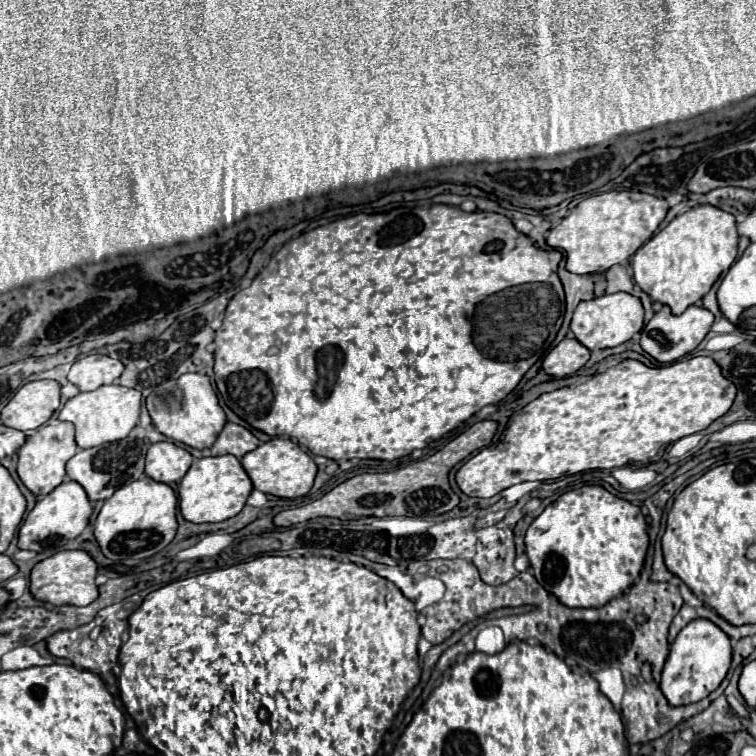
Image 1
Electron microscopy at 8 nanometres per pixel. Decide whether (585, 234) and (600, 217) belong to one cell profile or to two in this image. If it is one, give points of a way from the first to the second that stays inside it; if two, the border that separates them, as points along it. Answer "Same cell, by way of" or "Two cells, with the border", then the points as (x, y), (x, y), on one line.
Same cell, by way of (593, 224)

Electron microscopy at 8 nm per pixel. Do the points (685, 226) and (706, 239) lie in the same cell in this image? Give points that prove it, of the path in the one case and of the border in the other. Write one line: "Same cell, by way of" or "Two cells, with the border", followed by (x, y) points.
Same cell, by way of (697, 235)

